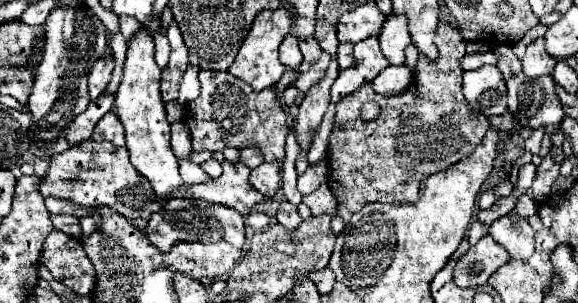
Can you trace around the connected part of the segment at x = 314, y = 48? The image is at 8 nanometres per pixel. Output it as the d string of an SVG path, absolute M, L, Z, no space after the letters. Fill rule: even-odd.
M312 37L312 39L300 41L300 51L302 51L302 55L304 55L304 61L302 61L302 65L298 67L298 71L300 71L300 73L306 73L306 71L314 65L314 61L320 59L322 49L318 47L318 43L316 43L314 37Z

